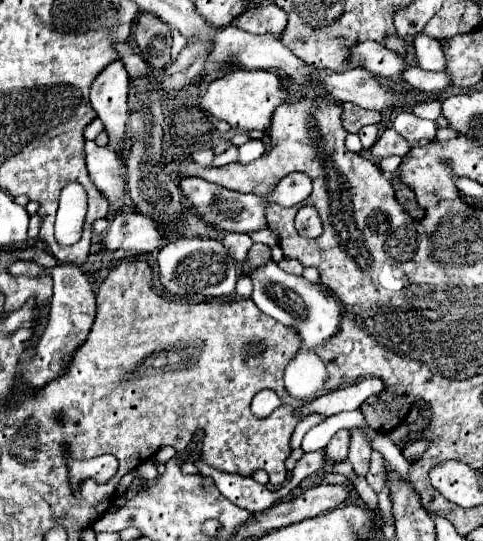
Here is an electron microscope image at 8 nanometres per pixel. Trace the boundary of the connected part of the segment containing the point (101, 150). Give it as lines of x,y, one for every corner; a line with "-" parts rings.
85,142
85,164
91,182
107,198
113,208
123,208
125,190
125,164
107,146

